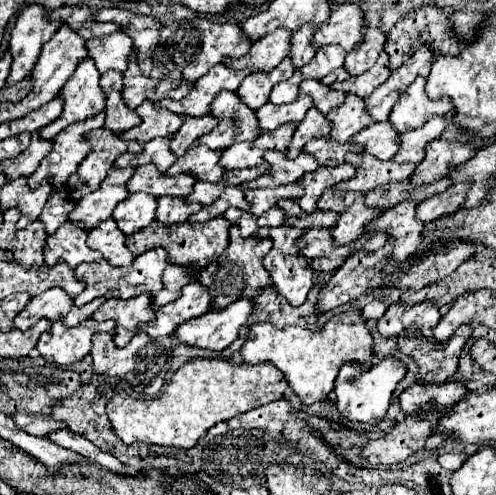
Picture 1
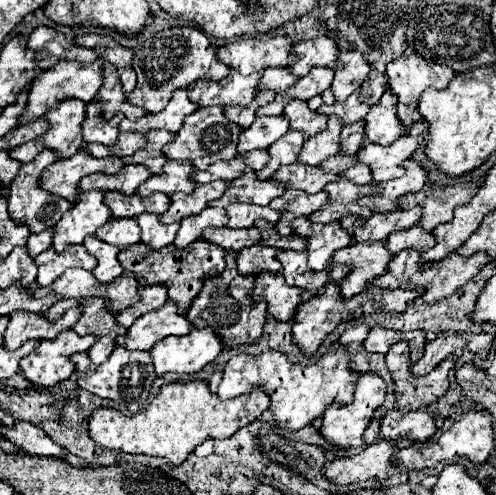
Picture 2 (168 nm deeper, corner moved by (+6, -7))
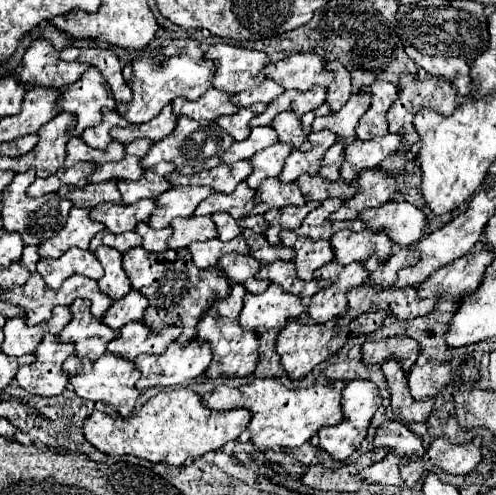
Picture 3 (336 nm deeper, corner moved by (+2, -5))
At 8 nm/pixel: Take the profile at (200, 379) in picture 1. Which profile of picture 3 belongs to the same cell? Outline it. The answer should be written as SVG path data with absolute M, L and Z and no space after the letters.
M166 388L150 398L140 412L130 418L112 418L94 410L84 426L84 438L100 452L108 456L132 454L150 462L164 462L170 466L182 466L210 450L220 450L226 442L236 440L248 426L248 410L214 412L206 408L200 396L190 388Z

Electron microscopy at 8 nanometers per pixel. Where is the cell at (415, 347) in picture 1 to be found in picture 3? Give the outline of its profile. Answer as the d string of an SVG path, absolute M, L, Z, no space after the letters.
M390 360L382 364L382 374L388 384L390 392L390 406L396 416L396 420L408 424L408 422L426 422L430 412L434 410L436 400L428 402L416 402L410 394L406 374L402 370L402 364L398 360Z

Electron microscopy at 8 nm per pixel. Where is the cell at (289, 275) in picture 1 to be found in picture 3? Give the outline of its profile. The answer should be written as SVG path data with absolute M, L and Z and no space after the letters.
M270 284L264 294L246 294L240 312L240 326L250 332L264 332L270 328L282 330L290 320L304 312L300 298L284 292L280 286Z

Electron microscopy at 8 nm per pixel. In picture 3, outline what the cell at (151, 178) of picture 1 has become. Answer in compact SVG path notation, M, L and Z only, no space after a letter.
M140 200L130 206L102 204L90 210L90 218L94 222L102 222L108 232L120 234L134 230L138 222L148 222L152 210L154 210L154 200Z

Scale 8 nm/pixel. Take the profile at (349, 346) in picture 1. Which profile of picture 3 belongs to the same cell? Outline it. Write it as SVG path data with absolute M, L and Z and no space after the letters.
M256 378L252 384L240 386L238 394L234 394L234 388L218 386L206 406L216 412L234 410L234 408L246 408L252 414L252 420L248 424L250 430L250 442L256 446L258 452L280 448L298 448L304 442L308 442L320 428L334 426L342 422L342 406L340 406L342 394L340 390L334 390L332 384L314 384L306 390L288 390L284 388L278 378Z

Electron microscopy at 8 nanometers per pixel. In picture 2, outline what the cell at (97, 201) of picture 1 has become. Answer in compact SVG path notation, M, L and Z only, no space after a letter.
M84 192L78 196L74 206L56 224L52 248L62 252L66 244L82 244L86 236L94 234L110 216L110 208L104 204L106 192Z

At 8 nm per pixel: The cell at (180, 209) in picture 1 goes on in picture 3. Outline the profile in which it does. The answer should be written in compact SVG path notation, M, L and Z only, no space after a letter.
M138 224L136 232L142 236L142 248L148 252L164 252L168 250L166 240L172 234L172 228L162 228L162 230L154 230L148 224Z

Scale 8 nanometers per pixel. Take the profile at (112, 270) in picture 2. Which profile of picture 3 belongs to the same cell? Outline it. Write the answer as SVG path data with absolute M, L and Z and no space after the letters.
M100 246L96 250L96 258L100 260L100 264L104 268L104 276L98 280L100 290L106 296L110 296L112 300L124 298L132 290L132 286L130 286L130 278L126 276L126 272L122 268L122 254L118 254L118 250Z

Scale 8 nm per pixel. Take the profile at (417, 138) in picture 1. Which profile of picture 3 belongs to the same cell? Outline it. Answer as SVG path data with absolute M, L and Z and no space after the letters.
M386 134L382 138L370 140L354 140L344 148L344 160L340 166L340 174L346 182L356 180L362 170L376 168L384 158L394 154L402 142L400 134Z

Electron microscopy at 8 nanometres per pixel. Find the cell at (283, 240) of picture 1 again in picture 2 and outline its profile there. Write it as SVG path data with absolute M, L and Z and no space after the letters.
M254 244L250 248L242 248L238 254L238 270L242 274L260 274L264 270L278 272L282 264L278 262L278 248L266 248L264 244Z

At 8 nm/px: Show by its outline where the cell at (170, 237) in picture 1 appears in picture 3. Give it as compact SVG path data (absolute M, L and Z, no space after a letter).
M140 246L132 248L124 254L124 270L132 280L134 290L142 292L148 298L144 324L150 328L150 332L160 334L160 330L166 326L180 326L182 334L178 336L178 342L182 344L190 342L190 338L196 338L196 324L212 306L212 302L222 300L226 294L230 294L230 284L226 284L220 268L196 268L186 248L166 250L162 254L150 254Z

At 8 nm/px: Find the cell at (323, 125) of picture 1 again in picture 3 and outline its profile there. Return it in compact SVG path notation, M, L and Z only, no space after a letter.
M276 142L272 146L260 150L258 154L254 154L254 158L250 158L252 174L246 178L246 184L252 190L256 190L264 178L278 176L284 166L284 160L290 152L292 152L292 146L286 146L284 142Z

